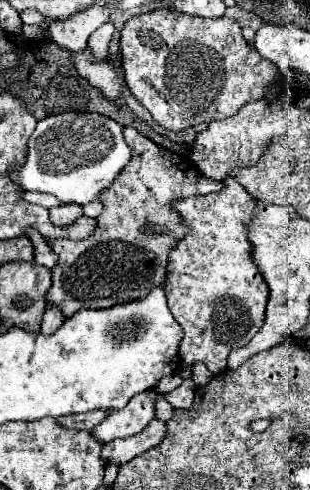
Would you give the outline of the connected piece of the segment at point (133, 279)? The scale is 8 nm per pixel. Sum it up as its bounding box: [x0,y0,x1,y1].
[47,126,225,316]

